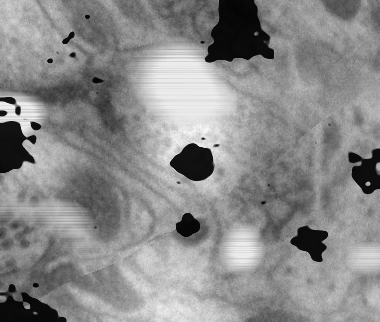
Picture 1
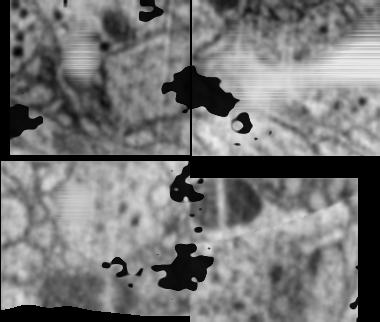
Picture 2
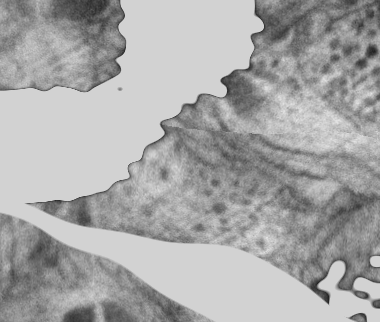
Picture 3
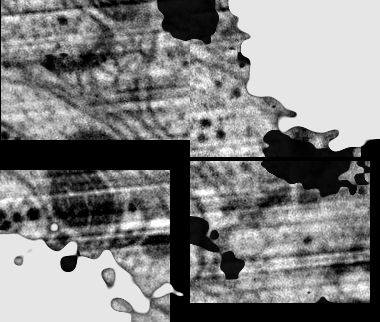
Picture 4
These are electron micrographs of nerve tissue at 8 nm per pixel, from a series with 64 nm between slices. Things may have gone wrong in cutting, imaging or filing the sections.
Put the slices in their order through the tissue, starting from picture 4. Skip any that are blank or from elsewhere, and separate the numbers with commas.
4, 1, 3, 2

